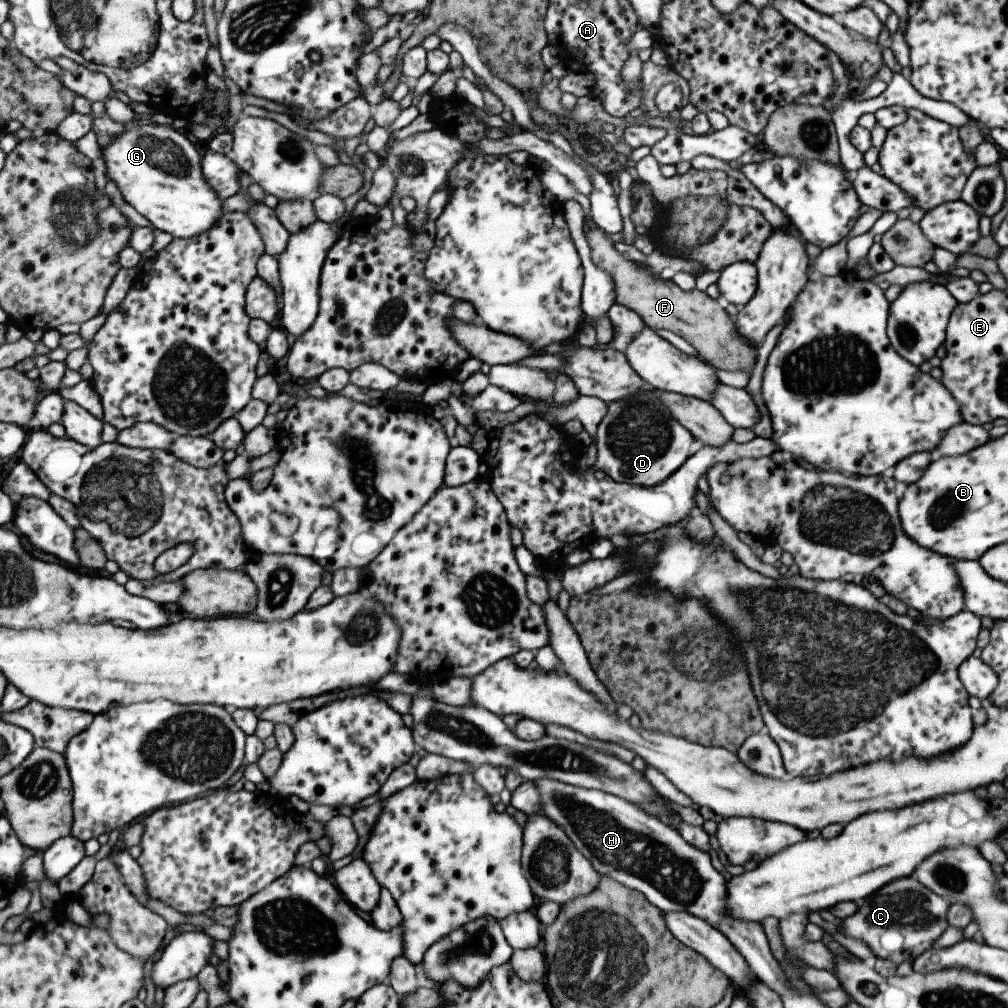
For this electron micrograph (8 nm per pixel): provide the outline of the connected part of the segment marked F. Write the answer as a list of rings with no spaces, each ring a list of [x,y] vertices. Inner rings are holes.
[[[589,226],[584,238],[589,246],[590,258],[603,272],[607,272],[613,280],[615,303],[633,310],[643,324],[652,331],[669,330],[681,336],[693,348],[700,359],[711,367],[727,372],[753,372],[756,348],[749,346],[735,330],[732,315],[727,316],[723,303],[707,296],[705,291],[693,288],[689,291],[679,289],[669,278],[653,278],[645,268],[639,268],[635,261],[626,260],[620,252],[613,248],[612,242],[597,226]]]

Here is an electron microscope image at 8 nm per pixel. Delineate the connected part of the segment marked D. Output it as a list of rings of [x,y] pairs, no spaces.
[[[650,389],[637,394],[636,397],[627,397],[608,403],[607,412],[597,425],[593,440],[596,448],[593,469],[605,473],[613,482],[644,486],[645,488],[661,484],[688,459],[694,449],[691,445],[694,438],[677,420],[673,420],[671,412],[661,404],[661,400]]]

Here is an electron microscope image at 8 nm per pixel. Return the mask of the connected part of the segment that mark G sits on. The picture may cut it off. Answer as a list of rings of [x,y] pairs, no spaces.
[[[151,122],[137,126],[130,126],[127,123],[125,130],[119,136],[111,138],[111,142],[107,142],[105,148],[98,148],[98,152],[105,162],[107,180],[111,180],[123,200],[157,230],[171,234],[172,238],[185,240],[207,232],[219,222],[223,202],[213,192],[213,188],[203,180],[200,148],[196,147],[196,143],[192,142],[182,130],[175,130],[168,122],[163,125]]]

